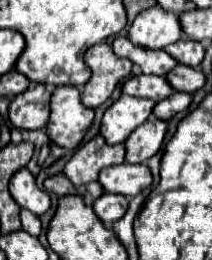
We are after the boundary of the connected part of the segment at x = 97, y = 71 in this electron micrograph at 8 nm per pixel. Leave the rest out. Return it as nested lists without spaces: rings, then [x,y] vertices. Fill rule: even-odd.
[[[97,43],[85,51],[85,63],[91,67],[91,79],[83,85],[81,103],[85,107],[99,107],[105,103],[117,83],[131,75],[133,63],[113,53],[109,43]]]

